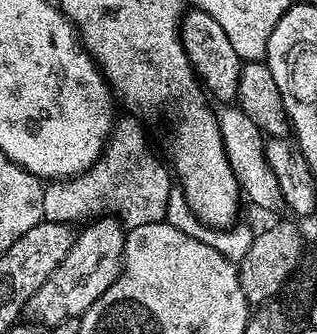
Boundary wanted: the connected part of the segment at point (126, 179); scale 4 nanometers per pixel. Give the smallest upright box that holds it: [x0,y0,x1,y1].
[45,114,174,230]

